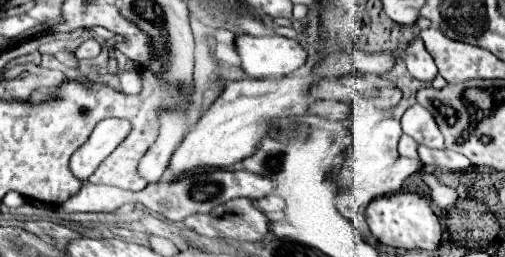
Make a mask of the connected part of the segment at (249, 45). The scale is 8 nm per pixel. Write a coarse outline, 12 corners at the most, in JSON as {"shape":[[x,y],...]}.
{"shape":[[284,36],[234,40],[250,78],[282,78],[306,62]]}

